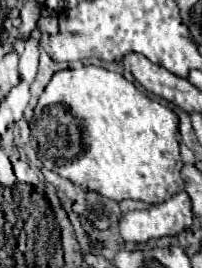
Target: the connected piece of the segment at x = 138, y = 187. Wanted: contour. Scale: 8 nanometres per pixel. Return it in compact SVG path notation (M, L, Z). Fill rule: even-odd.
M83 65L79 69L63 69L55 73L49 85L45 87L35 107L35 113L43 113L47 105L67 105L67 109L71 109L71 113L79 117L79 125L83 125L83 153L79 153L79 161L63 165L63 173L59 173L63 179L69 179L73 185L87 191L95 191L113 201L143 199L147 203L163 203L169 197L183 191L183 179L179 175L183 161L179 157L177 115L159 101L149 99L121 73L107 71L95 65Z

